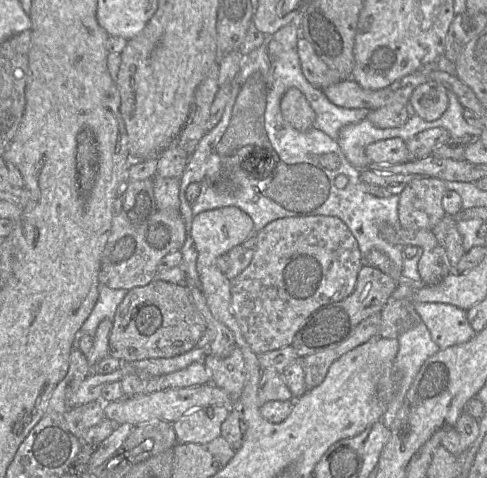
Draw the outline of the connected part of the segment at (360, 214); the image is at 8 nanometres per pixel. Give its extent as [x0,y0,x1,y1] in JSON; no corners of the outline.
[179,22,442,430]

